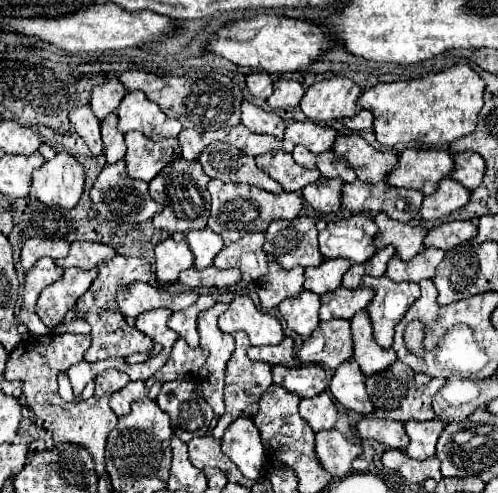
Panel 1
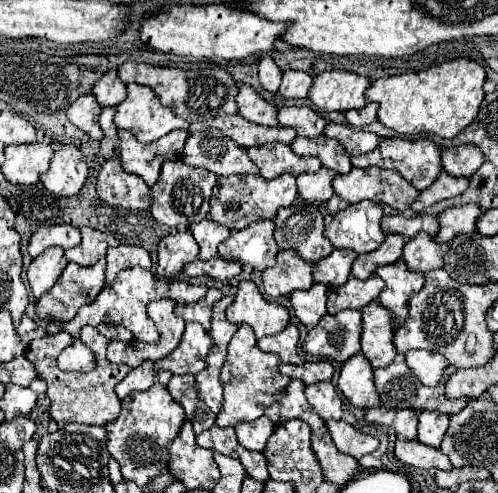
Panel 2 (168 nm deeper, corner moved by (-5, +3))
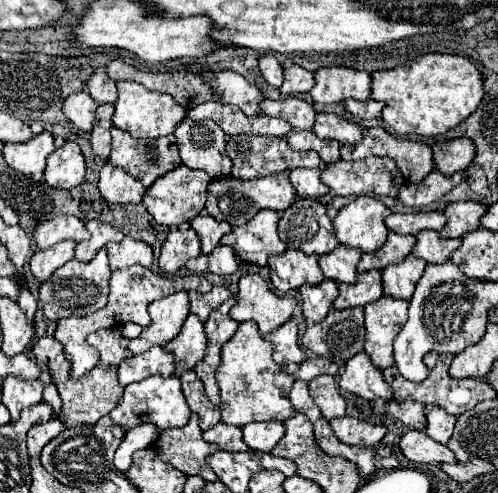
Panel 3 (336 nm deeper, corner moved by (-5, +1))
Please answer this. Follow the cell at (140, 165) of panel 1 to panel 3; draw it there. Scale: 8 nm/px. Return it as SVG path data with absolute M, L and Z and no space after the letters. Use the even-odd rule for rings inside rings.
M114 126L112 128L112 154L110 154L110 162L112 162L112 166L118 166L118 168L126 170L134 178L138 178L146 188L150 188L160 176L164 176L166 172L174 170L174 166L180 164L176 138L174 138L174 134L168 134L168 136L156 138L156 140L136 140L130 134L126 134L124 130Z

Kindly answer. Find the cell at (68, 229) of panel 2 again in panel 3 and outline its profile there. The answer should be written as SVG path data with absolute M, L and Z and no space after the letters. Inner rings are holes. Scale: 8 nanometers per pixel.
M56 216L56 218L36 226L36 230L34 230L34 240L36 240L38 250L46 250L62 240L82 242L88 238L90 238L90 232L86 230L84 222L76 216Z

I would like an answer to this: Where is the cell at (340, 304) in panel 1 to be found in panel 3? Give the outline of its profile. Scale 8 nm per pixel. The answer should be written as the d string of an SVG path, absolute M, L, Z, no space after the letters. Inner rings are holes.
M368 270L358 274L356 284L340 284L340 294L334 300L336 310L346 310L354 306L364 306L382 296L382 276L380 270Z

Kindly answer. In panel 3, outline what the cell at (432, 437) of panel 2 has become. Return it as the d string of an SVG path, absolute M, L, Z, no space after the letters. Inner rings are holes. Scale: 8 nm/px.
M434 406L434 408L426 414L426 420L428 420L428 424L426 424L426 434L428 434L432 440L440 442L440 444L448 444L448 440L450 440L450 436L452 436L452 430L454 430L454 424L456 424L456 416L452 416L452 414L448 414L446 410Z

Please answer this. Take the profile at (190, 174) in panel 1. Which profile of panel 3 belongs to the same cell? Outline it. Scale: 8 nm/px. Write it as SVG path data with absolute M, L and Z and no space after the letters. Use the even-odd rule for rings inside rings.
M178 166L170 172L166 172L162 178L158 178L146 192L142 204L150 212L150 216L162 224L162 226L176 226L182 222L194 220L204 210L206 202L206 186L210 184L210 176L202 170L192 170L188 166Z

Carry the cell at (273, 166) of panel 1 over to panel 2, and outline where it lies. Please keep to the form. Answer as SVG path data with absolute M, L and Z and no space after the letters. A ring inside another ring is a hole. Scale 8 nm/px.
M280 142L246 148L246 152L262 178L276 178L286 172L298 176L302 172L318 172L322 166L316 156L296 156L290 146Z

